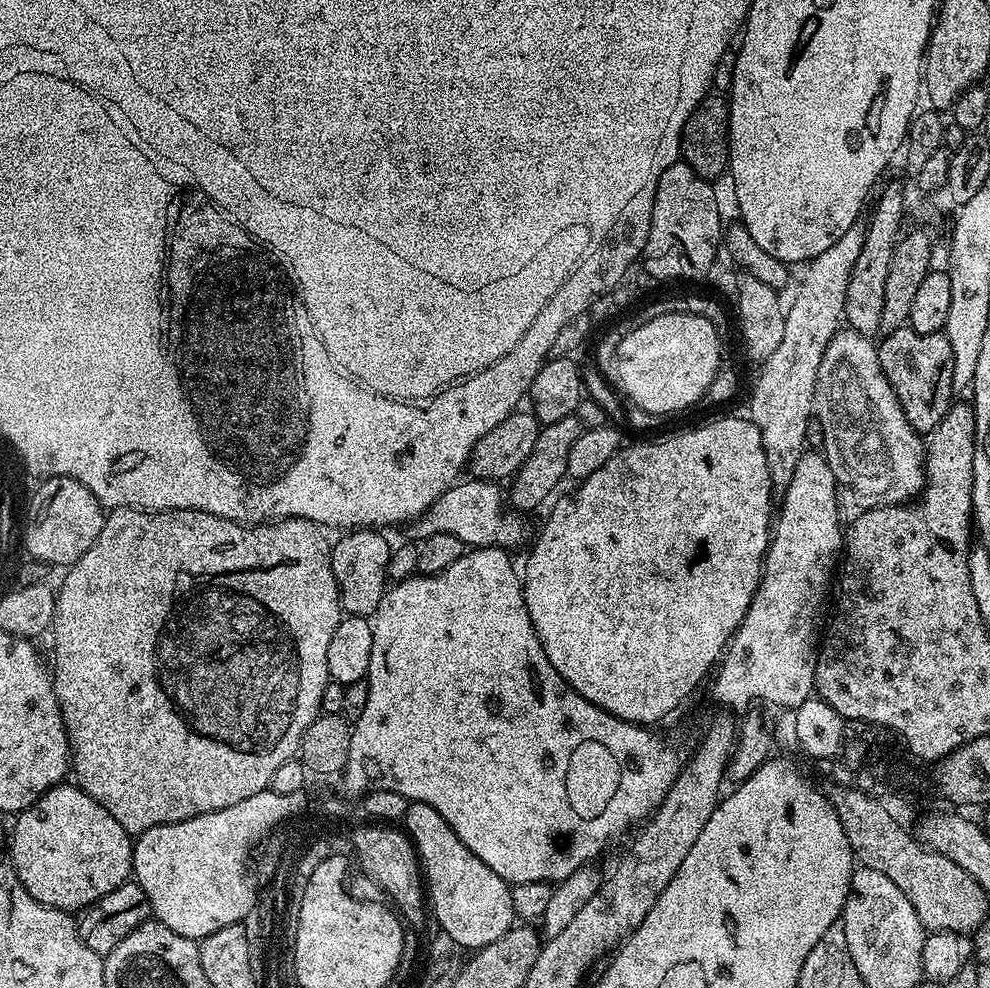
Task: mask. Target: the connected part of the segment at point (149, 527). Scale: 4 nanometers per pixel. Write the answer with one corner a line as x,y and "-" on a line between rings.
113,508
113,509
111,509
111,511
109,511
109,512
108,512
108,513
107,513
107,515
105,515
105,518
104,518
104,525
103,525
103,526
102,526
102,534
98,534
98,538
97,538
97,539
96,539
96,541
95,541
95,542
94,542
94,546
90,546
90,550
86,550
86,554
82,554
82,558
78,558
78,559
77,559
77,560
75,560
75,562
73,562
73,563
72,563
72,565
70,565
70,567
69,567
69,570
68,570
68,573
67,573
67,574
66,574
66,577
68,577
68,581
67,581
67,584
66,584
66,585
64,585
64,590
63,590
63,596
60,596
60,602
59,602
59,605
58,605
58,608
57,608
57,613
56,613
56,634
55,634
55,636
53,636
53,637
52,637
52,638
51,638
51,639
50,639
50,645
52,645
52,664
51,664
51,660
50,660
50,675
51,675
51,677
52,677
52,688
53,688
53,690
54,690
54,691
56,691
56,705
57,705
57,706
59,706
59,707
60,707
60,713
61,713
61,714
62,714
62,718
63,718
63,719
64,719
64,728
65,728
65,729
66,729
66,731
68,731
68,747
69,747
69,749
70,749
70,768
71,768
71,771
72,771
72,772
73,772
73,773
74,773
74,772
75,772
75,771
76,771
76,780
75,780
75,783
76,783
76,784
77,784
77,785
78,785
78,787
80,787
80,789
81,789
81,790
83,790
83,791
84,791
84,793
86,793
86,795
87,795
87,796
89,796
89,797
90,797
90,798
94,798
94,802
98,802
98,803
99,803
99,804
101,804
101,805
102,805
102,806
103,806
103,808
104,808
104,809
106,809
106,811
107,811
107,812
109,812
109,814
111,814
111,815
112,815
112,817
113,817
113,818
114,818
114,822
118,822
118,826
122,826
122,830
126,830
126,831
127,831
127,832
128,832
128,833
130,833
130,834
139,834
139,833
141,833
141,832
145,832
145,831
146,831
146,830
150,830
150,829
151,829
151,828
153,828
153,827
154,827
154,826
162,826
162,825
163,825
163,824
177,824
177,823
178,823
178,822
182,822
182,821
183,821
183,820
189,820
189,819
190,819
190,818
194,818
194,817
195,817
195,816
197,816
197,815
198,815
198,814
206,814
206,813
207,813
207,812
213,812
213,811
214,811
214,810
222,810
222,809
223,809
223,808
225,808
225,807
226,807
226,806
234,806
234,802
243,802
243,800
245,800
245,798
254,798
254,794
258,794
258,793
259,793
259,792
262,792
262,791
265,791
265,789
267,789
267,788
268,788
268,787
269,787
269,785
271,785
271,783
272,783
272,779
273,779
273,778
274,778
274,770
278,770
278,766
282,766
282,762
286,762
286,761
287,761
287,760
290,760
290,759
293,759
293,757
295,757
295,756
296,756
296,755
297,755
297,753
299,753
299,750
300,750
300,739
301,739
301,738
302,738
302,734
303,734
303,733
304,733
304,732
305,732
305,731
306,731
306,729
308,729
308,727
310,727
310,726
311,726
311,724
312,724
312,721
313,721
313,720
315,720
315,719
316,719
316,717
317,717
317,716
319,716
319,715
321,715
321,710
320,710
320,703
321,703
321,702
322,702
322,690
323,690
323,689
324,689
324,688
325,688
325,687
326,687
326,685
328,685
328,681
329,681
329,679
330,679
330,677
329,677
329,674
328,674
328,663
327,663
327,662
326,662
326,650
330,650
330,638
334,638
334,630
335,630
335,629
336,629
336,627
337,627
337,626
339,626
339,624
340,624
340,622
341,622
341,619
342,619
342,609
341,609
341,606
340,606
340,591
339,591
339,590
338,590
338,586
337,586
337,585
336,585
336,579
335,579
335,578
334,578
334,570
333,570
333,569
332,569
332,544
331,544
331,543
330,543
330,540
327,540
327,538
326,538
326,537
324,537
324,532
325,532
325,529
324,529
324,528
323,528
323,527
321,527
321,525
319,525
319,524
316,524
316,523
315,523
315,522
314,522
314,521
312,521
312,520
303,520
303,519
302,519
302,518
292,518
292,519
290,519
290,520
277,520
277,521
275,521
275,522
265,522
265,523
263,523
263,524
257,524
257,525
255,525
255,526
249,526
249,525
247,525
247,524
239,524
239,523
238,523
238,522
234,522
234,521
233,521
233,520
227,520
227,519
226,519
226,518
218,518
218,517
217,517
217,516
215,516
215,515
214,515
214,514
210,514
210,513
209,513
209,512
203,512
203,511
202,511
202,510
190,510
190,509
189,509
189,508
169,508
169,509
168,509
168,511
167,511
167,512
153,512
153,511
151,511
151,510
145,510
145,509
143,509
143,508

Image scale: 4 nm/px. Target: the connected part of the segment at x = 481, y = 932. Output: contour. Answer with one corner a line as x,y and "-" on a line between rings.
409,803
402,821
403,831
412,841
416,855
422,869
423,879
426,881
426,890
430,899
430,912
436,915
435,923
442,930
446,930
451,938
461,942
466,950
479,950
490,946
490,942
498,942
502,934
506,934
514,926
517,919
516,911
512,905
512,890
508,881
504,880
486,862
479,860
466,845
454,834
454,830
429,804

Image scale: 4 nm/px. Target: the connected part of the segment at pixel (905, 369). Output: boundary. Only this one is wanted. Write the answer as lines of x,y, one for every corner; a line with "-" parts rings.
903,326
884,336
879,341
878,351
882,370
902,406
902,414
906,414
906,422
916,432
932,433
954,400
954,354
945,333
918,334

